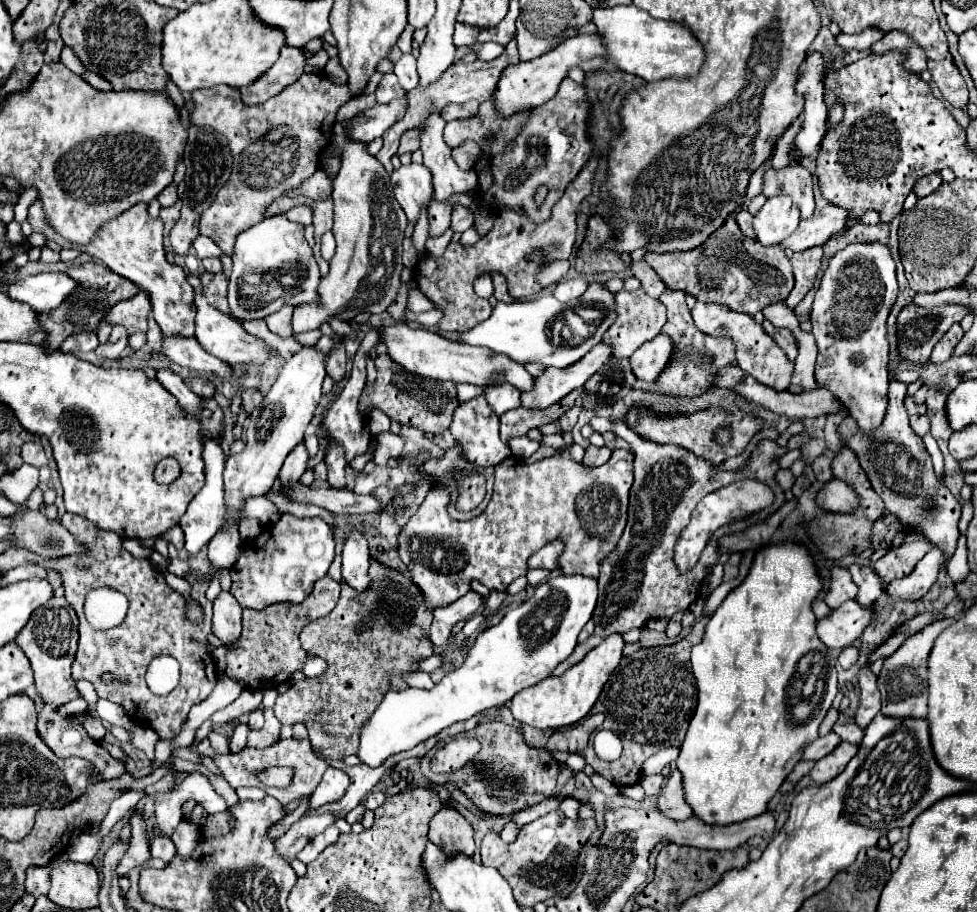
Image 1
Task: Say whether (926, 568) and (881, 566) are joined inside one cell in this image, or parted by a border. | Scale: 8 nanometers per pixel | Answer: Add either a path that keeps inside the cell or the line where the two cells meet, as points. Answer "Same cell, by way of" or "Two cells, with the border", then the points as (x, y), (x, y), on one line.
Two cells, with the border (889, 584), (895, 579), (902, 579), (910, 575), (915, 570), (917, 563), (934, 546)

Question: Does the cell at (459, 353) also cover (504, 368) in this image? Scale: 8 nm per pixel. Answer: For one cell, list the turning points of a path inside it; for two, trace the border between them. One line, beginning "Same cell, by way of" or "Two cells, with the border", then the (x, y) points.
Same cell, by way of (480, 370)

